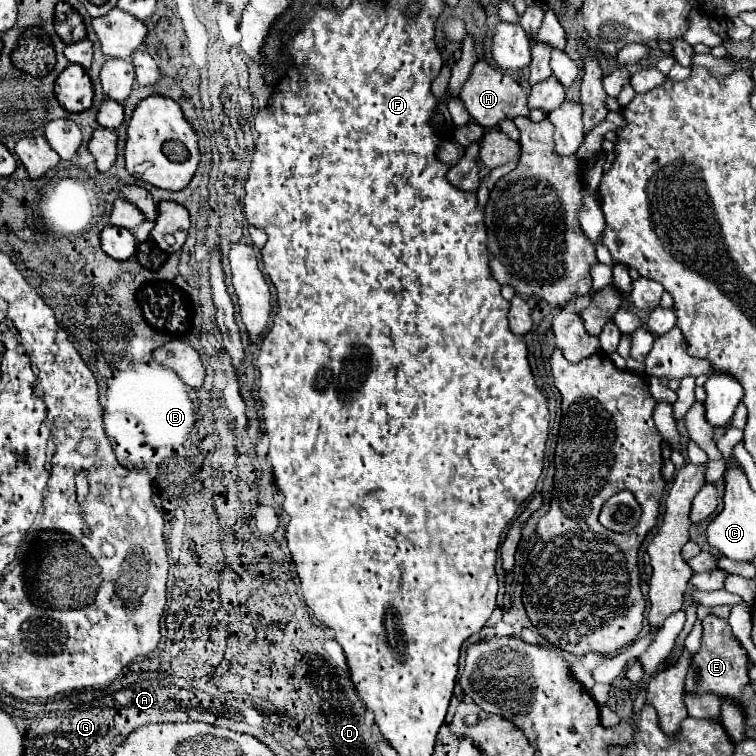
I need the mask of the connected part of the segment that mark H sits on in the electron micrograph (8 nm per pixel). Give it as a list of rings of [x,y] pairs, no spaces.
[[[478,61],[468,77],[468,81],[464,83],[460,97],[468,109],[468,113],[474,117],[476,123],[480,123],[482,127],[496,127],[502,119],[510,117],[518,117],[518,115],[530,115],[530,107],[528,107],[528,95],[524,93],[524,89],[520,87],[520,83],[502,73],[500,69],[494,69],[492,65],[488,65],[486,61]]]

